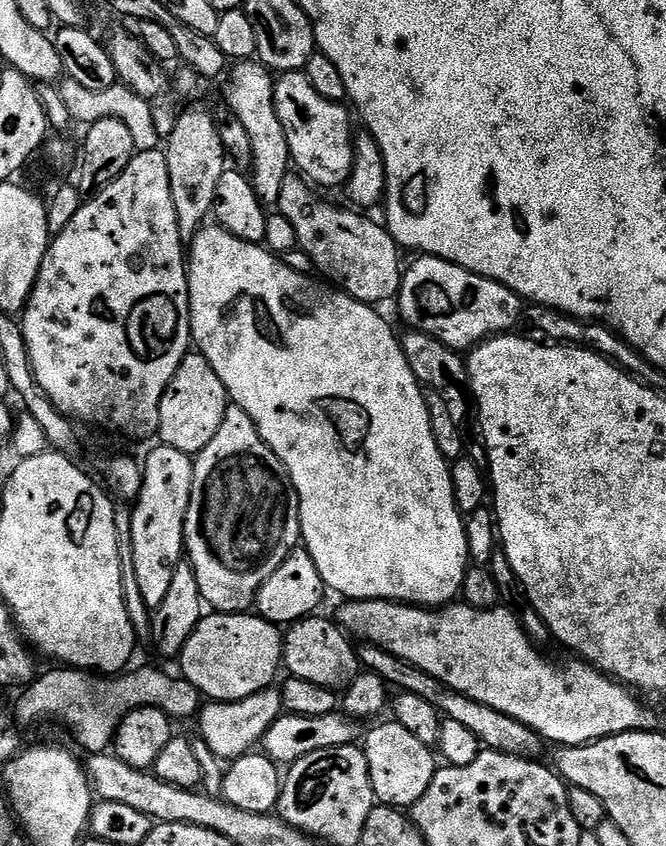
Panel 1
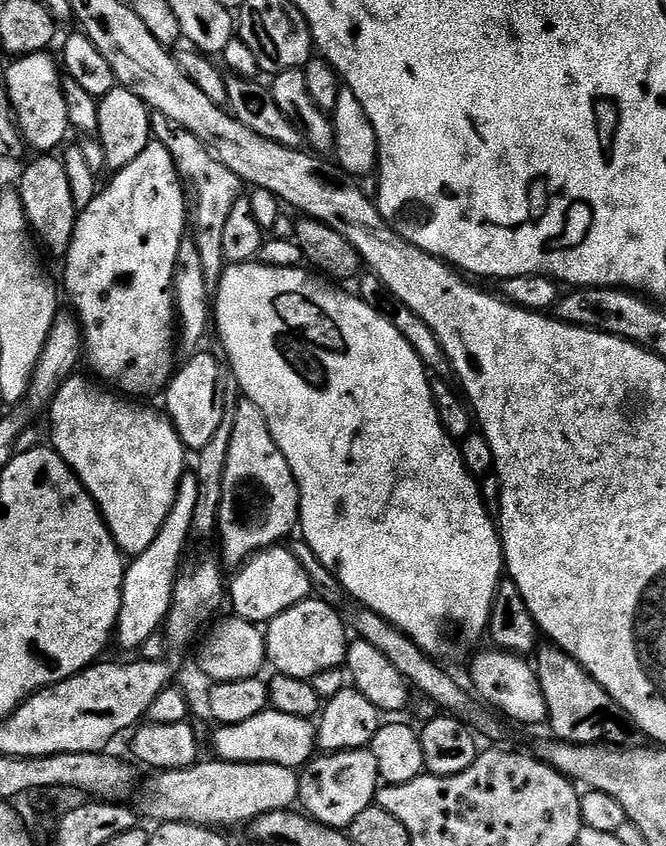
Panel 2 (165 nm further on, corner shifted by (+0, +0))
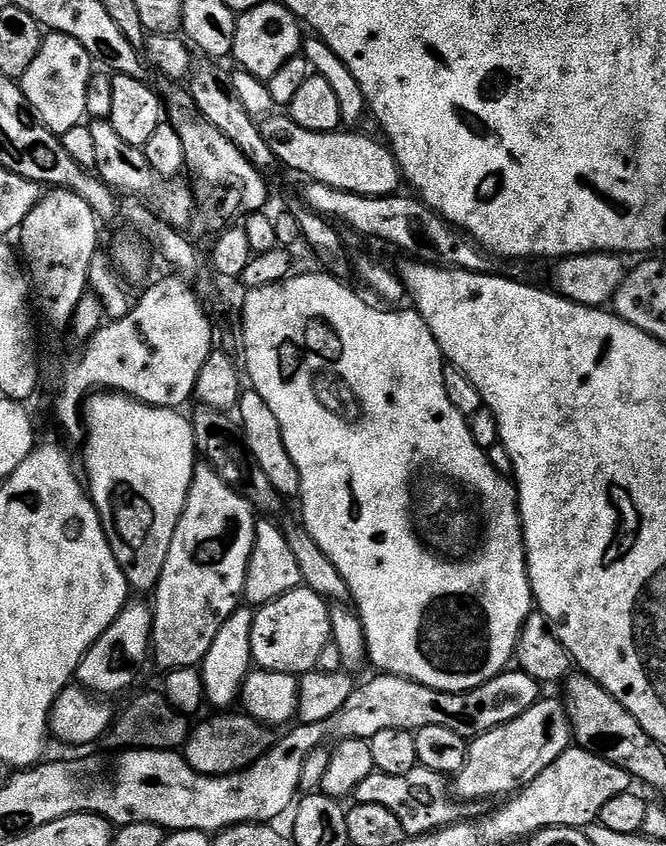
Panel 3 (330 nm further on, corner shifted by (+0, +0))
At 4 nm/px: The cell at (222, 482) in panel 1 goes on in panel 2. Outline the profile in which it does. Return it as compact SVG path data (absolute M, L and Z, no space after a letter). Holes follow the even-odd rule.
M241 399L234 417L216 522L223 563L243 565L262 549L287 541L299 518L300 491L294 474L282 450L278 450L262 410L258 410L254 402Z

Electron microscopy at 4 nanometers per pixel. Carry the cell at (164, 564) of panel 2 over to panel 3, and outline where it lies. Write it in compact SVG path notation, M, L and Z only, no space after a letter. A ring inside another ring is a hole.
M129 602L114 618L114 622L90 646L90 650L82 658L74 677L80 688L100 698L111 698L124 692L136 680L136 671L150 660L152 634L154 631L154 612L144 604Z

